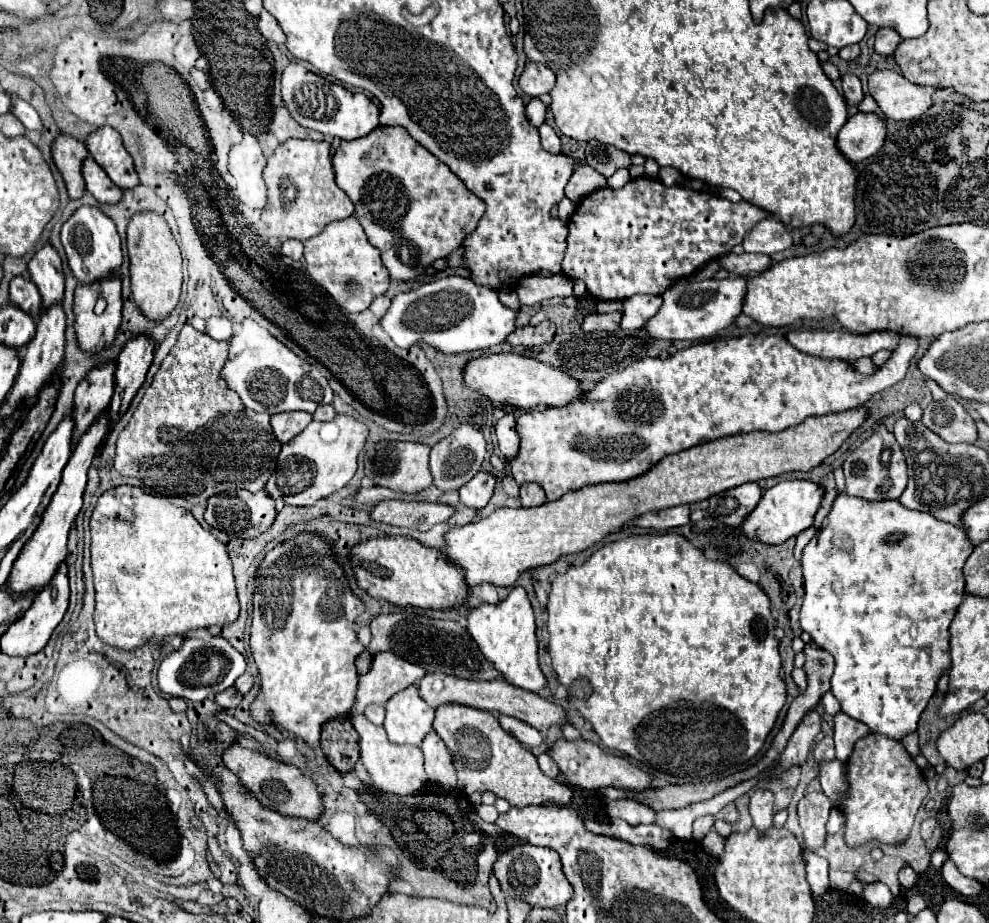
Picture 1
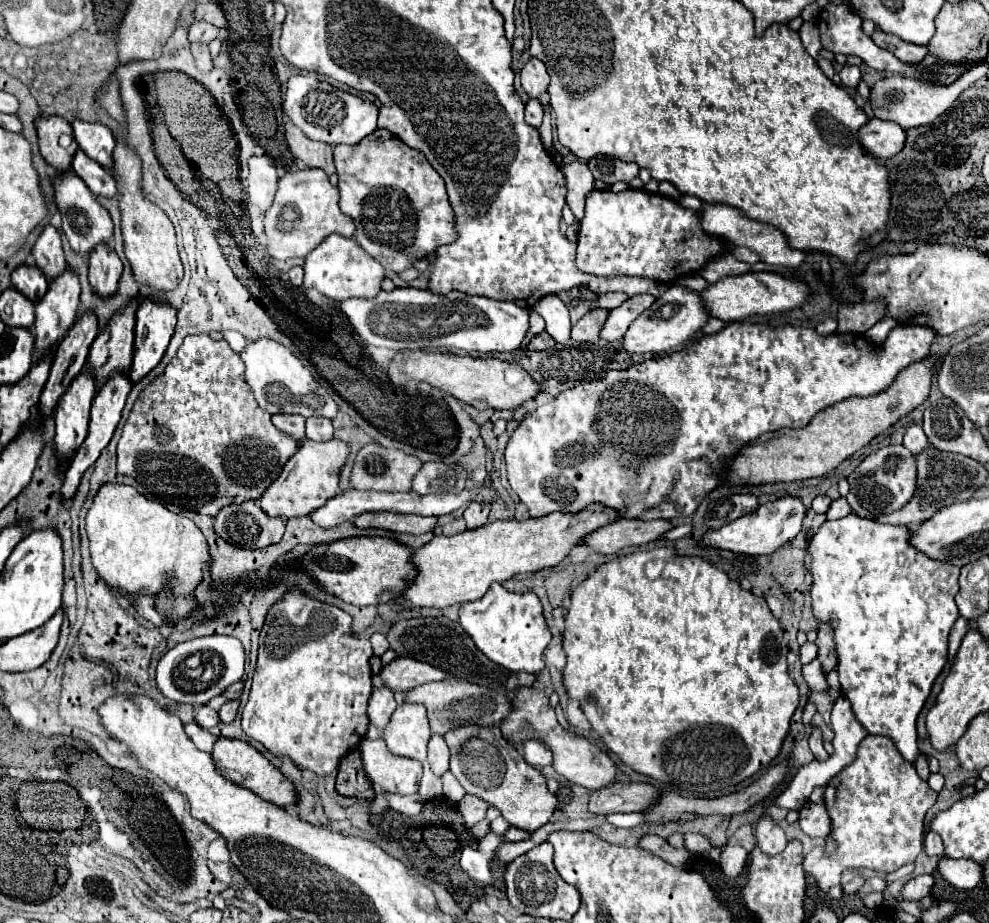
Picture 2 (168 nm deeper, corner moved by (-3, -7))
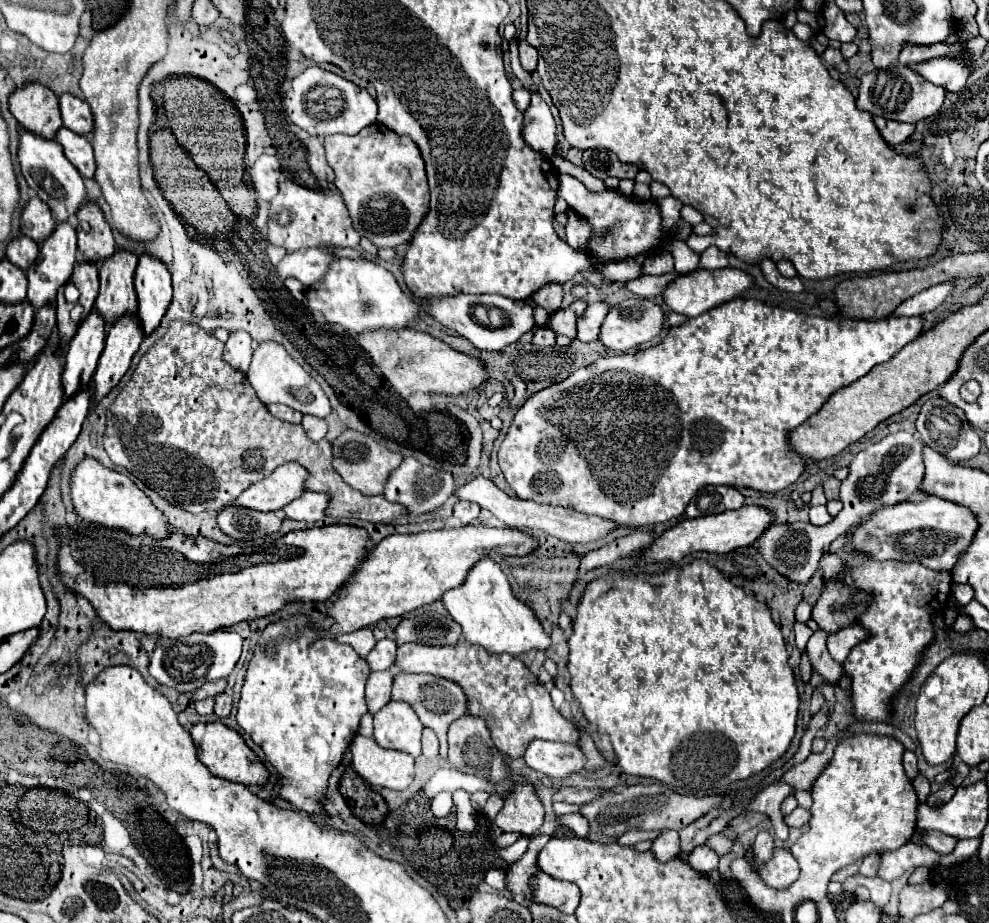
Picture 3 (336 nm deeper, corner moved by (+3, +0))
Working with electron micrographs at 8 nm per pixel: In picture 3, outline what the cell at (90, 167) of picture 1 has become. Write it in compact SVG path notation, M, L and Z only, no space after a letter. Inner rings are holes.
M60 128L56 140L62 144L64 156L78 168L78 172L84 178L94 178L96 162L94 162L94 156L92 156L90 140L68 130L68 128Z

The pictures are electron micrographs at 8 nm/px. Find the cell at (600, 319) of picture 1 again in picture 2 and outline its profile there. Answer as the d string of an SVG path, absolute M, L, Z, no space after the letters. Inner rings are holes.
M592 309L588 311L574 327L572 327L572 339L574 341L586 341L586 343L594 343L598 341L598 333L602 323L606 321L608 311L606 309Z

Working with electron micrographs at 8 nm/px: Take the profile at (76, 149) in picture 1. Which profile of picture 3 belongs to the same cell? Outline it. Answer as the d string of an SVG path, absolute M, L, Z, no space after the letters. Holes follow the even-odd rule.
M26 84L24 88L18 88L16 92L12 92L10 112L20 122L20 126L24 126L28 132L32 132L40 138L56 138L56 132L64 126L60 108L58 108L58 98L42 84Z

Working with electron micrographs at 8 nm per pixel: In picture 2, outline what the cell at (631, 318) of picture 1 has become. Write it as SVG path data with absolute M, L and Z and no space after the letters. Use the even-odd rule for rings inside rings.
M634 295L626 303L608 311L608 319L602 325L600 337L606 341L620 341L630 327L630 323L638 317L638 313L646 311L654 303L652 295Z

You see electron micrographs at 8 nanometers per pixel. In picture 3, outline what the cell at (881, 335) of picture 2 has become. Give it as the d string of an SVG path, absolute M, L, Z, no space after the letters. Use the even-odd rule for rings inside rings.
M952 280L944 282L944 284L938 284L938 286L932 286L928 290L918 292L916 296L904 300L892 314L894 316L922 316L926 312L936 310L952 290L954 290Z

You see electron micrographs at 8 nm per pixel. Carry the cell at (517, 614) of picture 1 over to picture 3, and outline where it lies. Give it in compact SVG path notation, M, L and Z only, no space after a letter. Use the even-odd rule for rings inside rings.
M490 558L480 560L480 564L468 572L466 582L456 590L446 592L442 602L448 608L448 614L462 626L462 636L470 644L480 644L490 654L506 652L510 656L522 656L550 646L550 636L544 632L534 608L514 596L504 570Z

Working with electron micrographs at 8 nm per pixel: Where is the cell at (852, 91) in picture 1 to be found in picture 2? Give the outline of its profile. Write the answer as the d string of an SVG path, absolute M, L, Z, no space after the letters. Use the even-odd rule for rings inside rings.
M844 65L838 75L840 75L842 83L848 85L848 87L856 87L858 81L860 81L860 69L854 67L854 65Z

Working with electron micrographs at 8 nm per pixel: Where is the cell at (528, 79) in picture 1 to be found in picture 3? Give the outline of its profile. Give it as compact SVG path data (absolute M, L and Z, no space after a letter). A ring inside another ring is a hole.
M526 40L518 42L518 50L520 50L520 64L526 72L534 72L536 64L538 64L538 52L536 48L532 48Z

